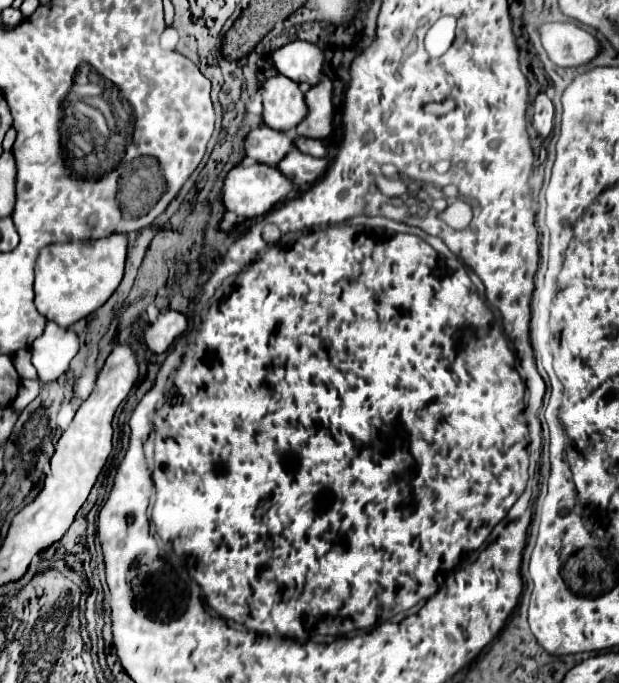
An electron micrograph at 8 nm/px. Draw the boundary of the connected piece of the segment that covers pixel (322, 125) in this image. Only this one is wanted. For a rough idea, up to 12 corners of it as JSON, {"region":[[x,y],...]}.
{"region":[[327,77],[305,91],[307,117],[297,135],[333,133],[333,87]]}

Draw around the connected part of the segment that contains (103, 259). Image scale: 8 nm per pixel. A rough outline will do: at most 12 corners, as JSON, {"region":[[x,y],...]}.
{"region":[[121,233],[47,245],[35,307],[59,327],[123,279]]}

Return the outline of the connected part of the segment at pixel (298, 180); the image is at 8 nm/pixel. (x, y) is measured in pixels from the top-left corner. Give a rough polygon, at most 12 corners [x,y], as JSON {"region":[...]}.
{"region":[[291,149],[277,169],[297,191],[309,189],[327,159],[315,159]]}

